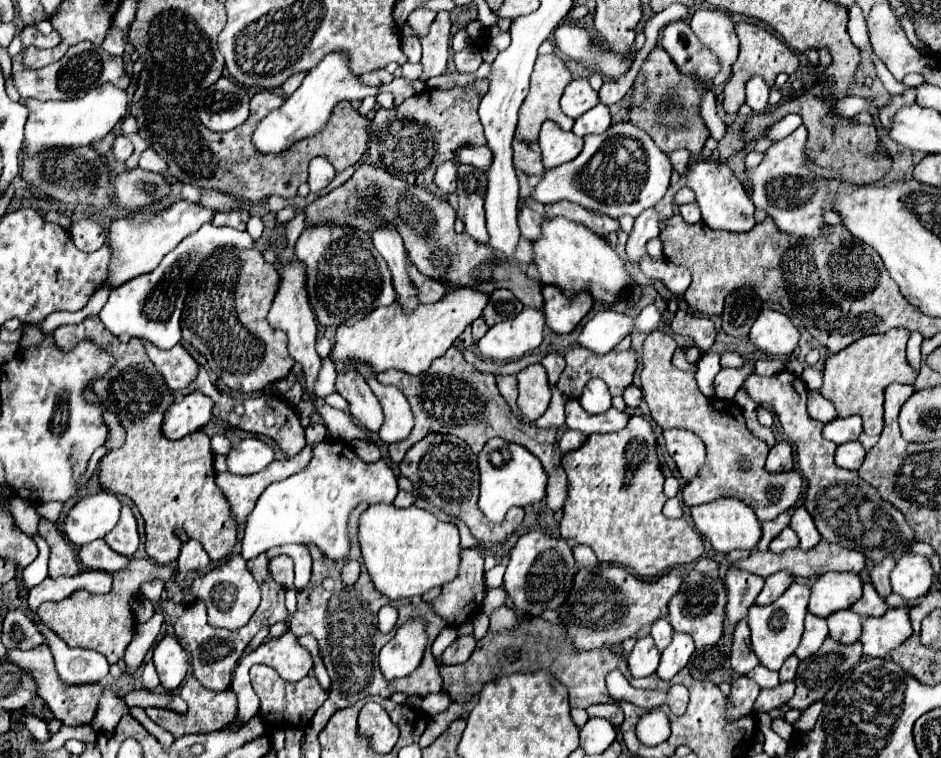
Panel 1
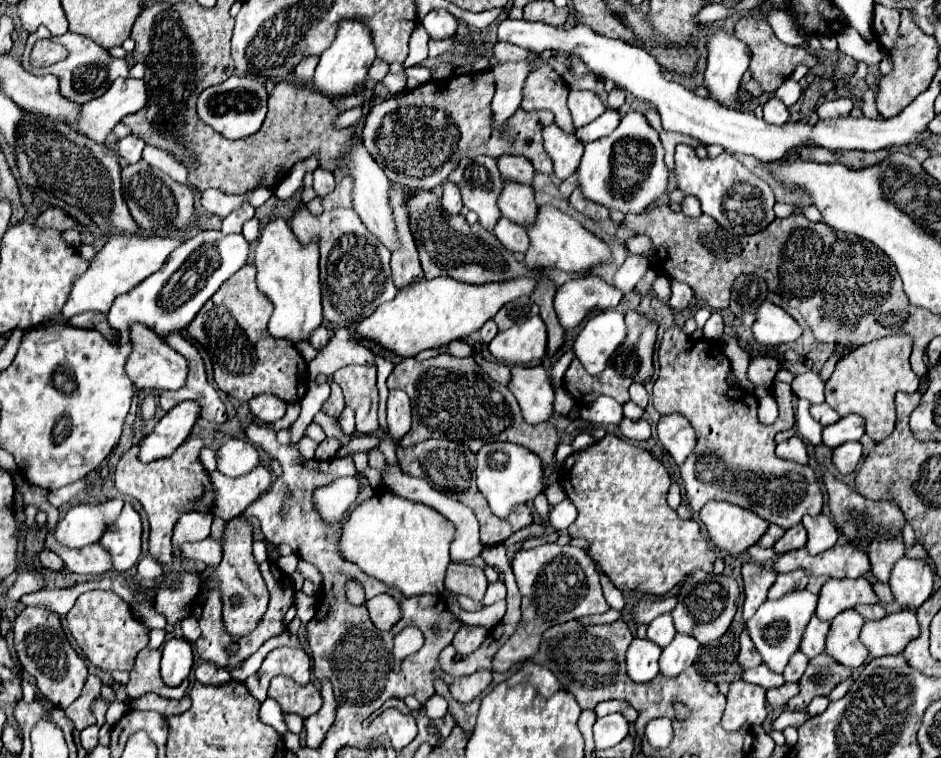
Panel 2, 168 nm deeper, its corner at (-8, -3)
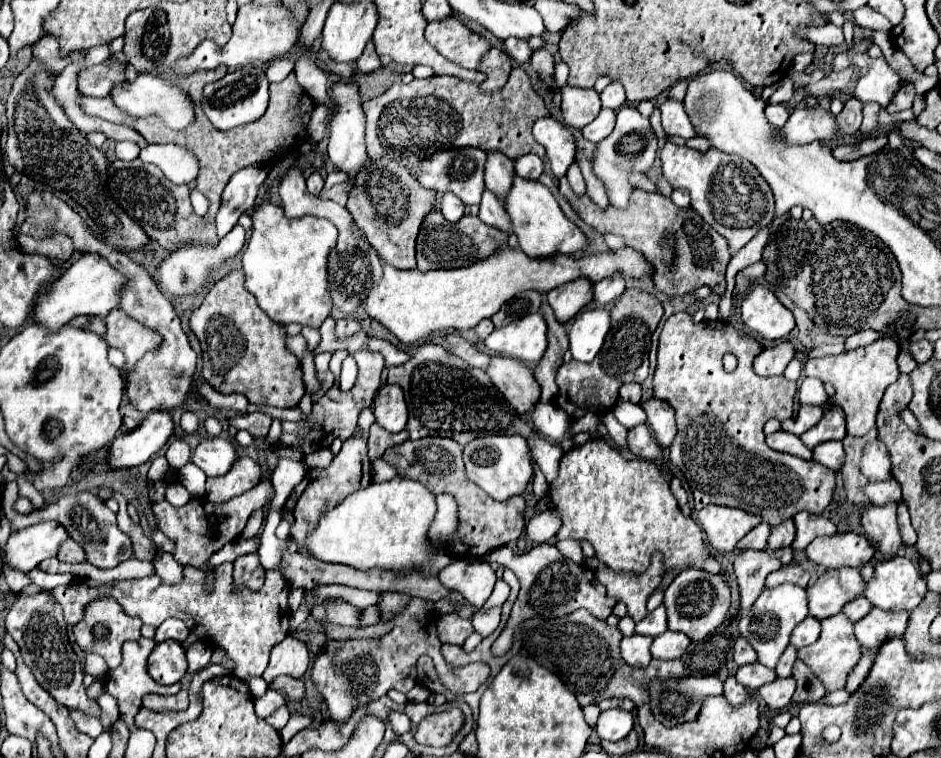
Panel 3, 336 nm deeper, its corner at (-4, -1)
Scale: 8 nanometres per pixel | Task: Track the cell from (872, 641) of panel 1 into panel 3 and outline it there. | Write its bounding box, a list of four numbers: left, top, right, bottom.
[854,608,910,648]

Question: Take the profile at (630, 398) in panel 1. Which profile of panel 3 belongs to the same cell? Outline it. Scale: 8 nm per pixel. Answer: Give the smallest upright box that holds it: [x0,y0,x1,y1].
[620,382,642,404]

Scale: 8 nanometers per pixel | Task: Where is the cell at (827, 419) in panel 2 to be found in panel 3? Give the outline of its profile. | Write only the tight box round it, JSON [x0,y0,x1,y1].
[782,406,824,436]

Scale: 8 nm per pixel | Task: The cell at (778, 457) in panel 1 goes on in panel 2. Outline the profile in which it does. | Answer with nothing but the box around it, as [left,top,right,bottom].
[776,436,808,464]

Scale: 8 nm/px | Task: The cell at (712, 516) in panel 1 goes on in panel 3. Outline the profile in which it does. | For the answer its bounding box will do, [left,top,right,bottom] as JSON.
[698,504,762,552]

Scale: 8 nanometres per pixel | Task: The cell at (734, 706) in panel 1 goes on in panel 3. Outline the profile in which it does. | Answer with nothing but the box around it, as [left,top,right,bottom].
[724,678,748,706]

